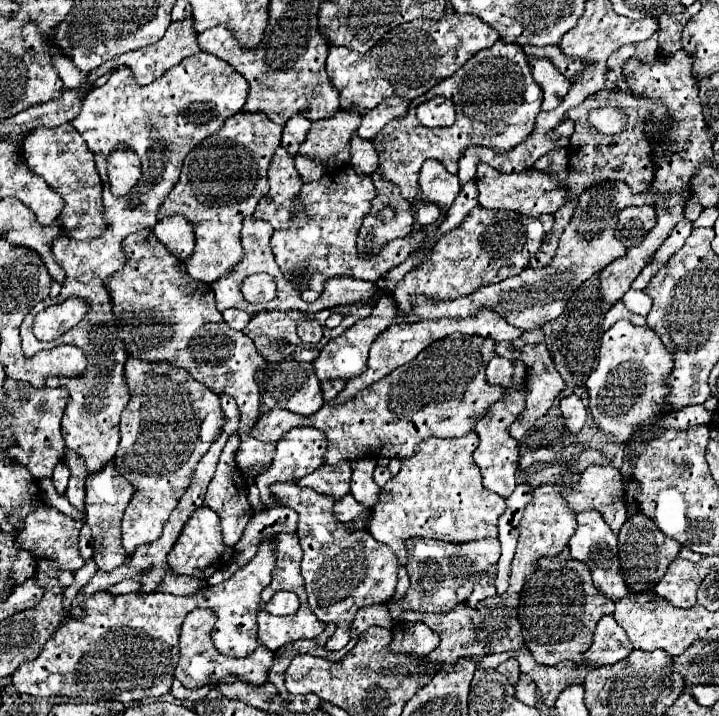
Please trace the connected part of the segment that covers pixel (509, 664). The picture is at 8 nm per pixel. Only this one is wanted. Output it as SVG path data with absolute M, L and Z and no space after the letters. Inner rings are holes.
M508 658L506 662L498 664L498 668L496 668L496 670L498 670L500 674L504 674L512 686L516 686L516 682L518 682L518 676L520 676L520 668L518 668L518 662L516 662L516 658Z

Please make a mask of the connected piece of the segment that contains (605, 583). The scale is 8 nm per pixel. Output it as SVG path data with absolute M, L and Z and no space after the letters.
M584 510L578 514L578 528L574 532L574 536L568 542L570 554L572 558L588 564L590 572L592 572L592 580L594 586L610 600L620 600L624 596L632 596L636 594L632 588L626 586L626 580L620 572L620 562L618 562L618 540L616 534L608 528L608 524L604 522L604 518L596 512L596 510Z

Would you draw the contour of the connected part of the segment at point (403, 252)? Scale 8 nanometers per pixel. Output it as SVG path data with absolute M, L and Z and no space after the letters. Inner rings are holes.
M352 166L334 168L326 172L320 182L314 182L314 196L296 196L292 224L282 230L274 230L272 234L272 252L282 272L290 276L290 272L302 272L308 284L302 288L302 298L306 302L314 302L320 292L324 280L332 276L352 276L360 280L376 282L382 274L404 262L414 250L422 248L426 236L422 232L414 232L408 238L398 238L388 242L388 254L374 256L370 260L360 260L356 250L356 236L362 226L364 214L370 210L370 202L376 196L376 188L370 176L360 176Z

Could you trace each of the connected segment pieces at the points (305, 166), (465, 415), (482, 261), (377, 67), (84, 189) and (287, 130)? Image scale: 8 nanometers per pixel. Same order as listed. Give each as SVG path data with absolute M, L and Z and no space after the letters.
M296 156L296 170L298 170L298 174L302 176L304 182L320 180L320 176L324 174L324 168L318 162L308 160L306 156Z
M452 334L448 338L436 340L432 346L422 350L412 362L396 368L382 380L370 384L362 392L354 396L354 400L334 404L330 406L328 402L320 412L314 412L312 416L296 416L294 412L286 410L268 410L258 416L252 434L260 440L266 442L276 442L284 432L288 432L294 426L312 426L324 432L328 440L324 464L336 464L340 460L360 460L360 458L410 458L416 454L416 446L428 438L454 438L454 436L464 436L470 432L480 416L484 416L486 408L490 408L500 396L506 392L506 388L500 386L490 386L486 382L486 366L494 354L494 340L488 340L484 336L466 336L466 334Z
M476 206L468 218L444 234L430 256L414 270L410 270L402 282L398 282L392 296L396 296L396 304L400 312L412 312L412 296L428 296L430 300L456 300L458 296L468 296L482 284L502 282L508 276L520 274L532 254L540 248L542 238L550 232L554 220L552 214L546 216L524 216L520 212L510 210L488 210Z
M448 10L440 20L420 18L400 24L366 54L352 52L352 48L344 46L330 46L326 72L340 94L342 110L358 110L360 114L366 114L384 98L400 96L412 100L426 94L440 80L452 76L478 50L492 46L496 40L498 32L488 28L478 16Z
M62 124L56 128L36 128L26 134L22 142L22 152L32 168L40 174L60 196L64 198L64 210L58 216L62 232L74 240L92 240L104 232L104 208L102 208L102 180L96 172L92 150L84 144L84 138L72 128L72 124Z
M296 114L296 116L292 116L286 124L284 124L284 134L282 134L282 146L292 154L292 156L296 156L298 154L298 148L300 148L300 144L306 140L306 132L308 132L308 128L310 128L310 120L308 118L304 118L304 116L300 116L300 114Z

